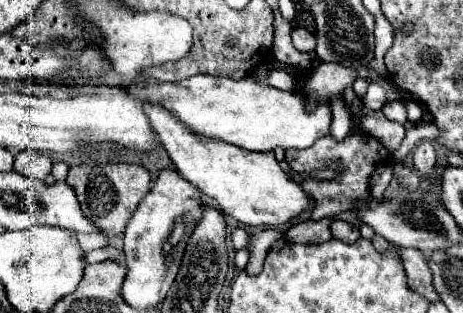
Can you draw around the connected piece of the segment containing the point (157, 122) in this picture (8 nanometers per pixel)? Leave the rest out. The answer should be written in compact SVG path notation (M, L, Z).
M145 105L145 113L181 177L199 187L203 195L215 199L239 223L251 227L285 225L309 209L311 197L279 167L273 151L247 151L229 143L195 137L173 115L155 105Z

